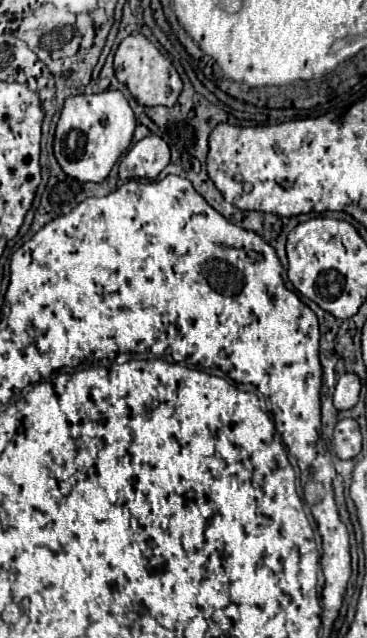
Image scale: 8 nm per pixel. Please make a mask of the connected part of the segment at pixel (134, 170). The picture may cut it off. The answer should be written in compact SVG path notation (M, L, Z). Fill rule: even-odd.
M148 135L122 157L120 179L156 179L168 163L168 143L158 135Z

